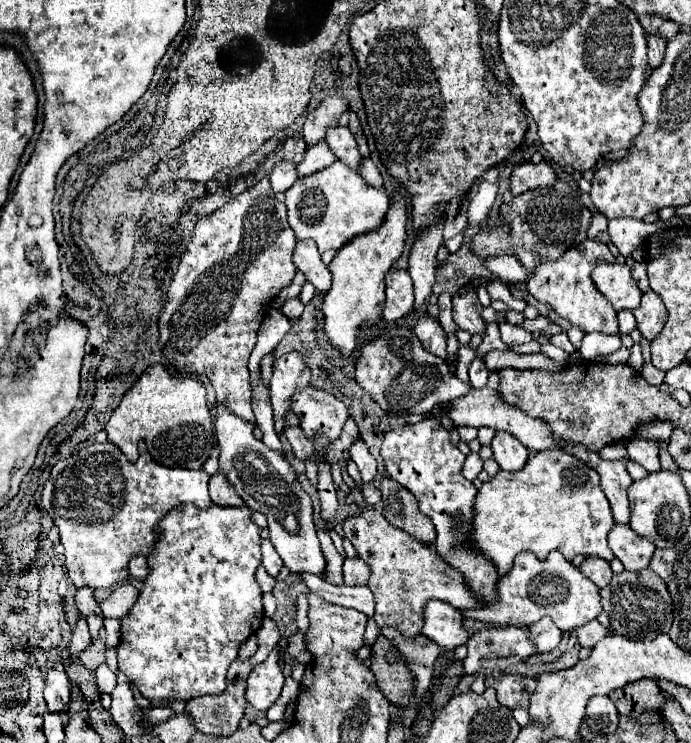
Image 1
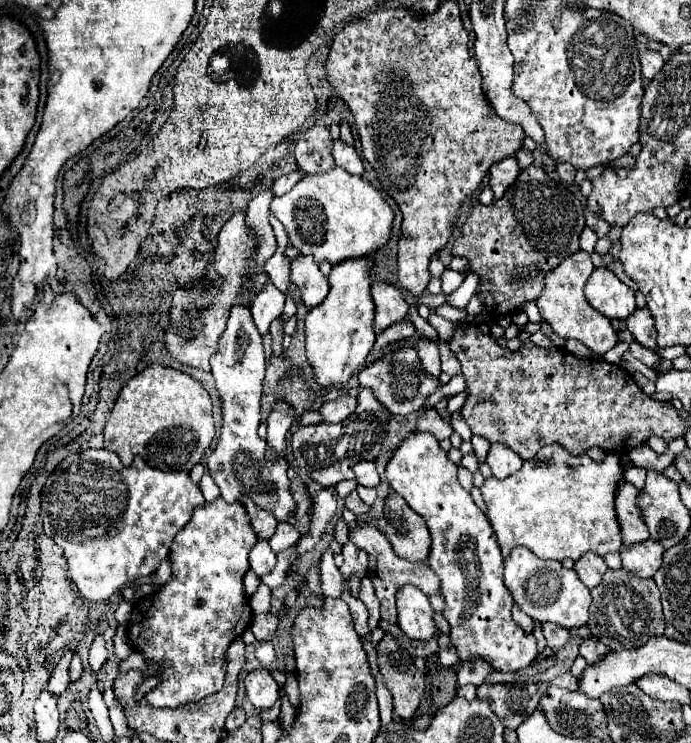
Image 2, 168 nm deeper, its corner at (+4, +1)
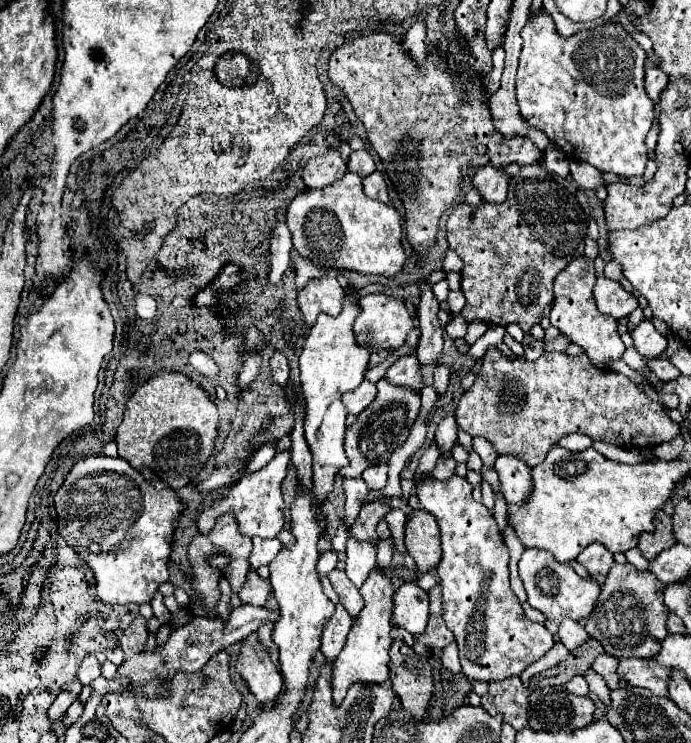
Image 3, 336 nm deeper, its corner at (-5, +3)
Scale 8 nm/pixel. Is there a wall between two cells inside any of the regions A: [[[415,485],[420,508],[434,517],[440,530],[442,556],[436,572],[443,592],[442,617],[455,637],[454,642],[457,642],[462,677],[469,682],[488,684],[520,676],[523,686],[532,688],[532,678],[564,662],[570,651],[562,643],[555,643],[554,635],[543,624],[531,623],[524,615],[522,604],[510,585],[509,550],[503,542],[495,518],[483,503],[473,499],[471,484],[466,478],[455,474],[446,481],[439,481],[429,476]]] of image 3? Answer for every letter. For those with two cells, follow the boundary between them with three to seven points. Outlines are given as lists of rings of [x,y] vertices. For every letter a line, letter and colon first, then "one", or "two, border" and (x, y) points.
A: two, border (556, 643), (533, 662), (520, 676)

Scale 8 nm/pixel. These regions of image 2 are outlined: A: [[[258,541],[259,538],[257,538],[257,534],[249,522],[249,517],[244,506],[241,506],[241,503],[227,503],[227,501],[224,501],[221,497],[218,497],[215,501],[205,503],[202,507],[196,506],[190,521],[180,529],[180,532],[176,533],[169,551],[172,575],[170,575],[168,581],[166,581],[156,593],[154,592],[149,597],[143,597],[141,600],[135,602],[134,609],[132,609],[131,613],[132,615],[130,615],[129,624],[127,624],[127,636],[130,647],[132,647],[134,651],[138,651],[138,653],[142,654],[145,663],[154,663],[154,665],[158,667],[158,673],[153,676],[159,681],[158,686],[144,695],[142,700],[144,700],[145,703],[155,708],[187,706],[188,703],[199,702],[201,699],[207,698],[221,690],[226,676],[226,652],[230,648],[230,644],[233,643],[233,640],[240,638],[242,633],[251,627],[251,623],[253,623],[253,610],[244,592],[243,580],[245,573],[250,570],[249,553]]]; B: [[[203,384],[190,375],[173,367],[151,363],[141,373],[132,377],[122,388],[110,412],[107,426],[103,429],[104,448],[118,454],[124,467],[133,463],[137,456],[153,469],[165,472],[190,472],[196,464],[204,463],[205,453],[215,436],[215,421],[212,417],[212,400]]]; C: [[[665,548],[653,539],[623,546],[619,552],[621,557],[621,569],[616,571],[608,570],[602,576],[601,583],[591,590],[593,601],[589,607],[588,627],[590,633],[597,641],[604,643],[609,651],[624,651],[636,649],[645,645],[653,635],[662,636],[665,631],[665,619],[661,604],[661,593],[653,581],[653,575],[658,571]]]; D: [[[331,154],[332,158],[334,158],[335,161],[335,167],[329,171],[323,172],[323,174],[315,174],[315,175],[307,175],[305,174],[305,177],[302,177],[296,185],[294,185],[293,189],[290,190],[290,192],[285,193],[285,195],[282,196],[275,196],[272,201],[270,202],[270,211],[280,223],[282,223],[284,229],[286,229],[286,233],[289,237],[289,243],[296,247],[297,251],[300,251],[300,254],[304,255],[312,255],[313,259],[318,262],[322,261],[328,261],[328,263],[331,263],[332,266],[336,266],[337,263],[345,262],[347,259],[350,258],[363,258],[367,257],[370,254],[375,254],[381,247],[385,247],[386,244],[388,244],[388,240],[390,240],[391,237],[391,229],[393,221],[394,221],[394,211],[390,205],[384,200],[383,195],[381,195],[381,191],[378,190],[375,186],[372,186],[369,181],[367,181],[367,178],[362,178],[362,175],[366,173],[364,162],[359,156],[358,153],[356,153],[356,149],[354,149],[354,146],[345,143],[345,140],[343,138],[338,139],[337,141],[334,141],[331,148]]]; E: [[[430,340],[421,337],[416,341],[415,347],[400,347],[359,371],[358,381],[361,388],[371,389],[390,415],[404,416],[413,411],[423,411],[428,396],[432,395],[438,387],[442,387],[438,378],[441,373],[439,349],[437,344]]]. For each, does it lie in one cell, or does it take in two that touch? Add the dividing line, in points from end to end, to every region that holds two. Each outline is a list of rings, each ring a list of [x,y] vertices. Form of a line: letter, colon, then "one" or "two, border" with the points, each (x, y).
A: one
B: one
C: two, border (621, 568), (637, 576), (652, 578)
D: two, border (335, 166), (340, 166), (351, 174), (361, 176)
E: two, border (415, 347), (423, 368), (437, 378)

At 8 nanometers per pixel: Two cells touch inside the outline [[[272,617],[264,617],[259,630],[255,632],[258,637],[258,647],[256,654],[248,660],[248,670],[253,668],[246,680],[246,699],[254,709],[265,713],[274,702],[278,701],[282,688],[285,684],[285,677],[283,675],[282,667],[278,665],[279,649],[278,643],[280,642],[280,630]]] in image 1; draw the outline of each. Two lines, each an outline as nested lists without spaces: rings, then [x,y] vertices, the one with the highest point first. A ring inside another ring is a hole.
[[[264,617],[259,630],[255,632],[255,635],[258,637],[258,650],[256,650],[256,654],[248,660],[248,670],[264,662],[271,651],[278,648],[281,636],[280,630],[274,622],[272,617]]]
[[[279,649],[257,664],[246,680],[246,699],[254,709],[265,713],[278,701],[285,684],[282,667],[278,665]]]

